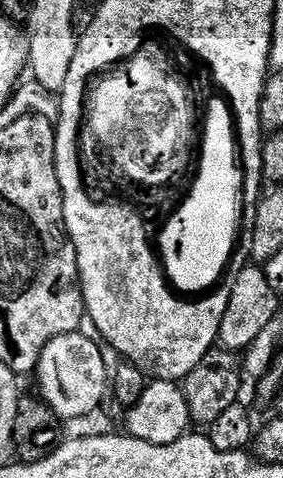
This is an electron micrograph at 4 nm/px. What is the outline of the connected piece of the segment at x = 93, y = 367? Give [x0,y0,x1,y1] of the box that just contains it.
[35,332,107,419]

